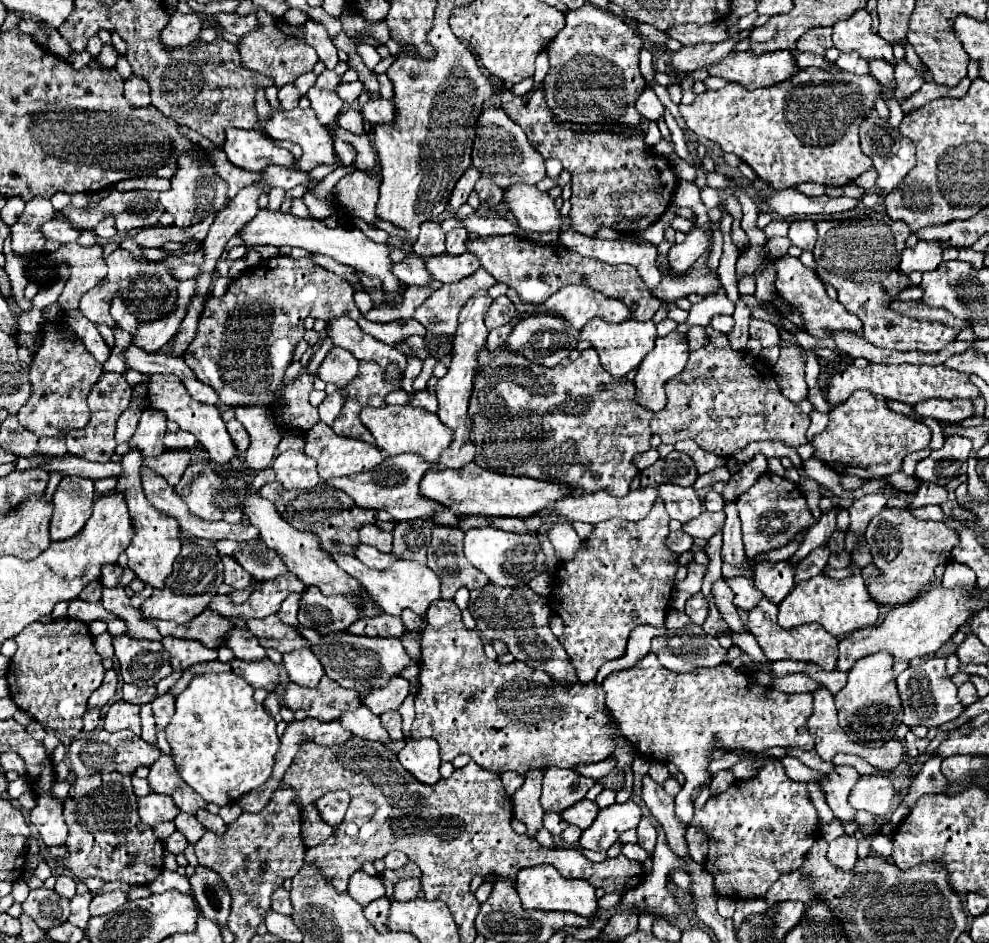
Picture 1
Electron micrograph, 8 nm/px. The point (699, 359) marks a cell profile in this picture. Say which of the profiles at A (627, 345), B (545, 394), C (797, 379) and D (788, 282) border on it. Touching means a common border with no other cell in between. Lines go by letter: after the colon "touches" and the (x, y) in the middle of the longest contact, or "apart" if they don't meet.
A: apart
B: touches (651, 424)
C: touches (780, 389)
D: apart

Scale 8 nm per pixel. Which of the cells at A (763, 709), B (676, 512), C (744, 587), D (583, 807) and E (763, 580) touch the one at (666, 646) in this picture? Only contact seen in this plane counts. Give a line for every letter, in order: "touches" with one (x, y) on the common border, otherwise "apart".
A: touches (684, 671)
B: apart
C: apart
D: apart
E: apart

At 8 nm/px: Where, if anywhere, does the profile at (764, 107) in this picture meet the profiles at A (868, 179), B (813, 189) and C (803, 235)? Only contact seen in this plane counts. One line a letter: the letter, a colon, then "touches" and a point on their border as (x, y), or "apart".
A: touches (862, 173)
B: touches (812, 182)
C: apart

